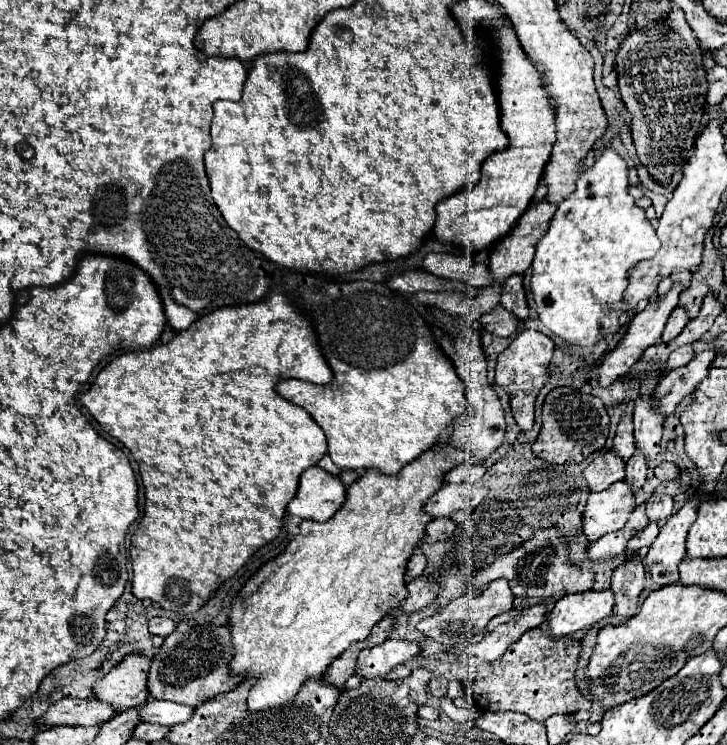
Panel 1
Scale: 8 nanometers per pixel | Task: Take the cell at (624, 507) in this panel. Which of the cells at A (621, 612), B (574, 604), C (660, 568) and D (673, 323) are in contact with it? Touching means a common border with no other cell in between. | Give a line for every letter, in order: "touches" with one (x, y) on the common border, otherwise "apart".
A: apart
B: apart
C: apart
D: apart

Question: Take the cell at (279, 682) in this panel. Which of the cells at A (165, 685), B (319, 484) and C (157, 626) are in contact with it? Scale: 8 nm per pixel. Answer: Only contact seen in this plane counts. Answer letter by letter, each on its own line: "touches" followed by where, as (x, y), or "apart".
A: touches (231, 656)
B: touches (332, 515)
C: apart

